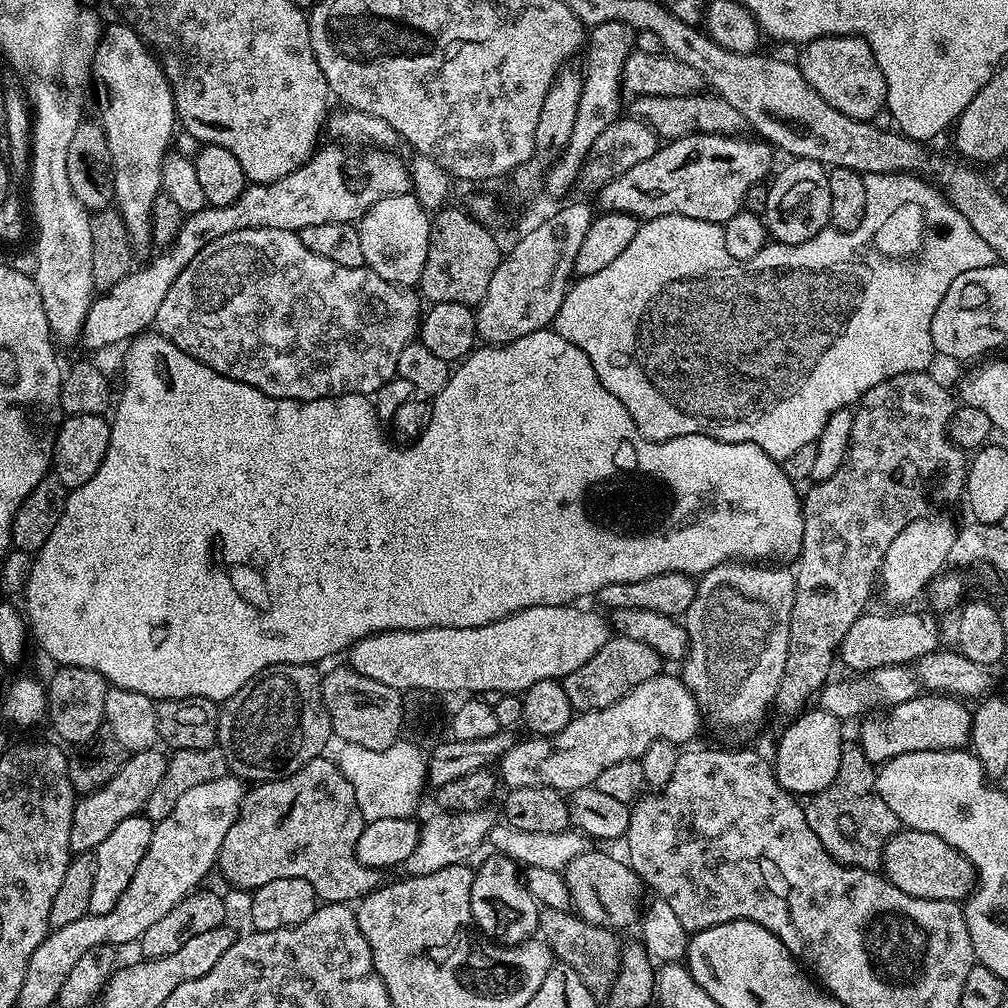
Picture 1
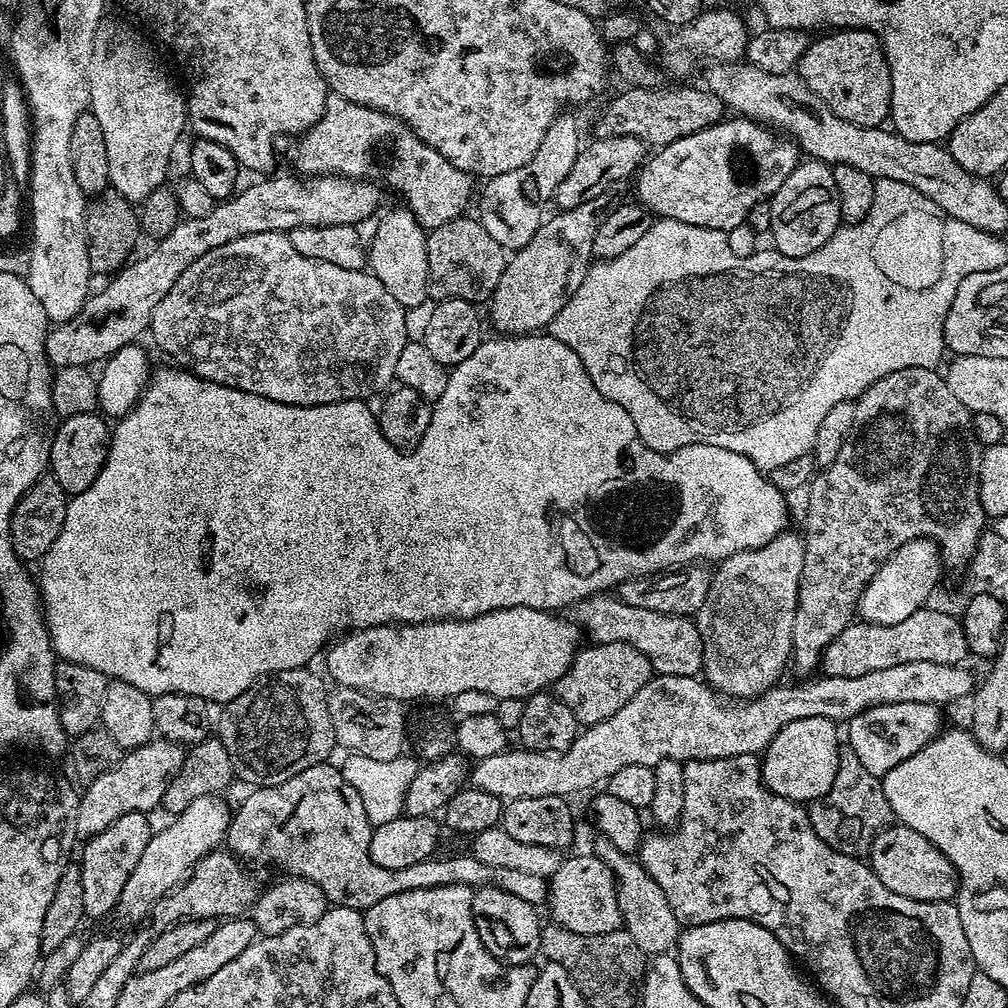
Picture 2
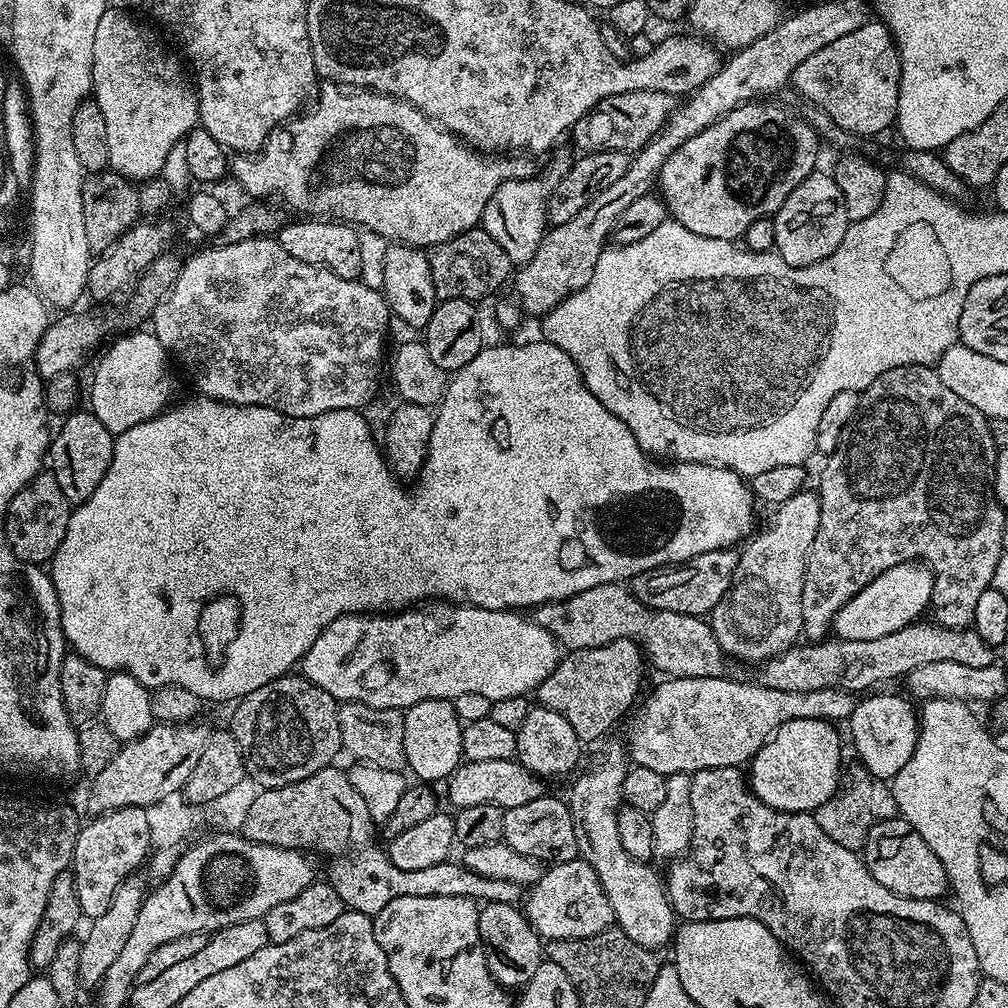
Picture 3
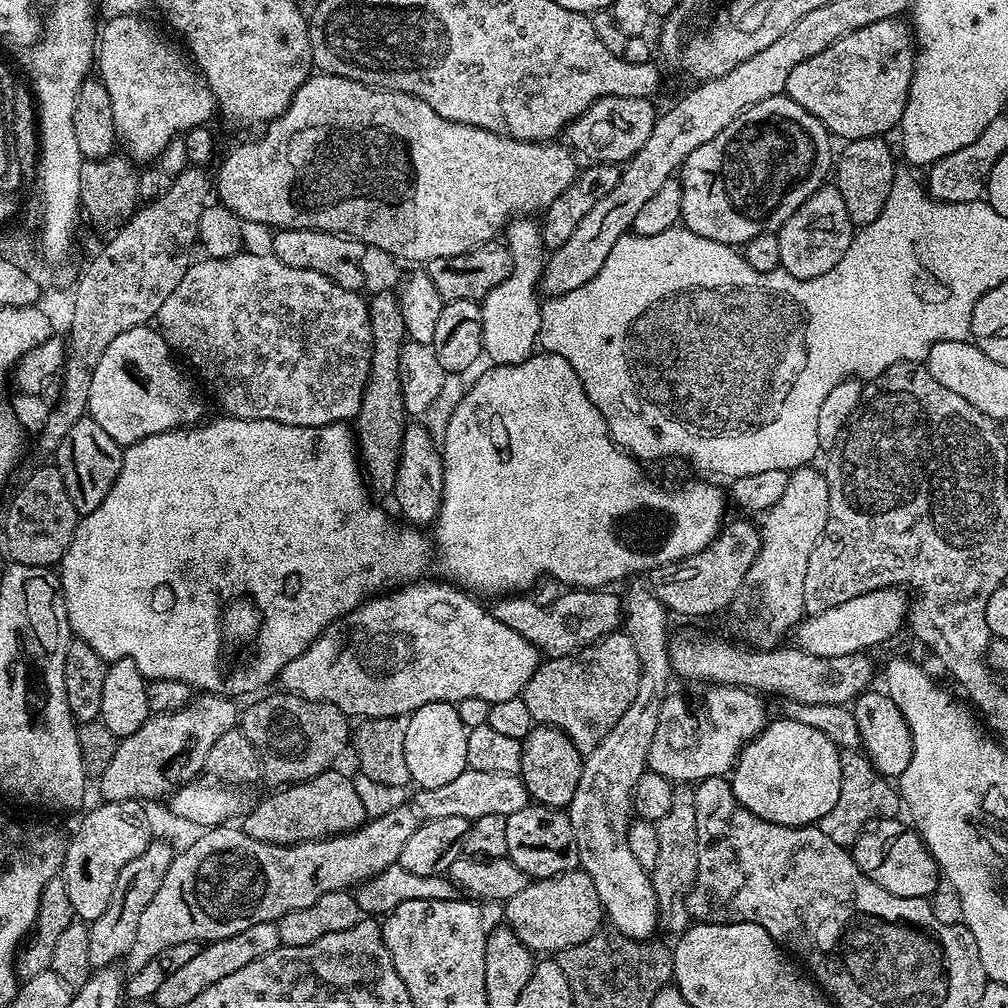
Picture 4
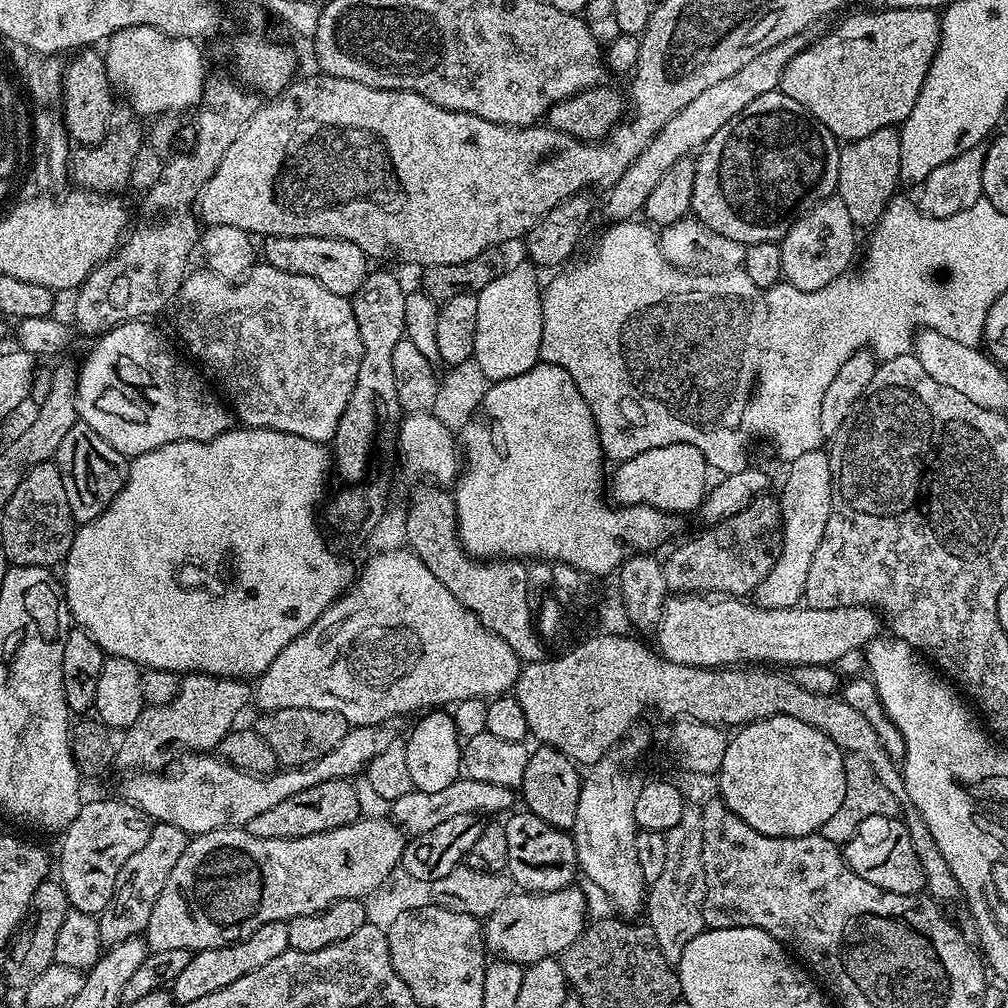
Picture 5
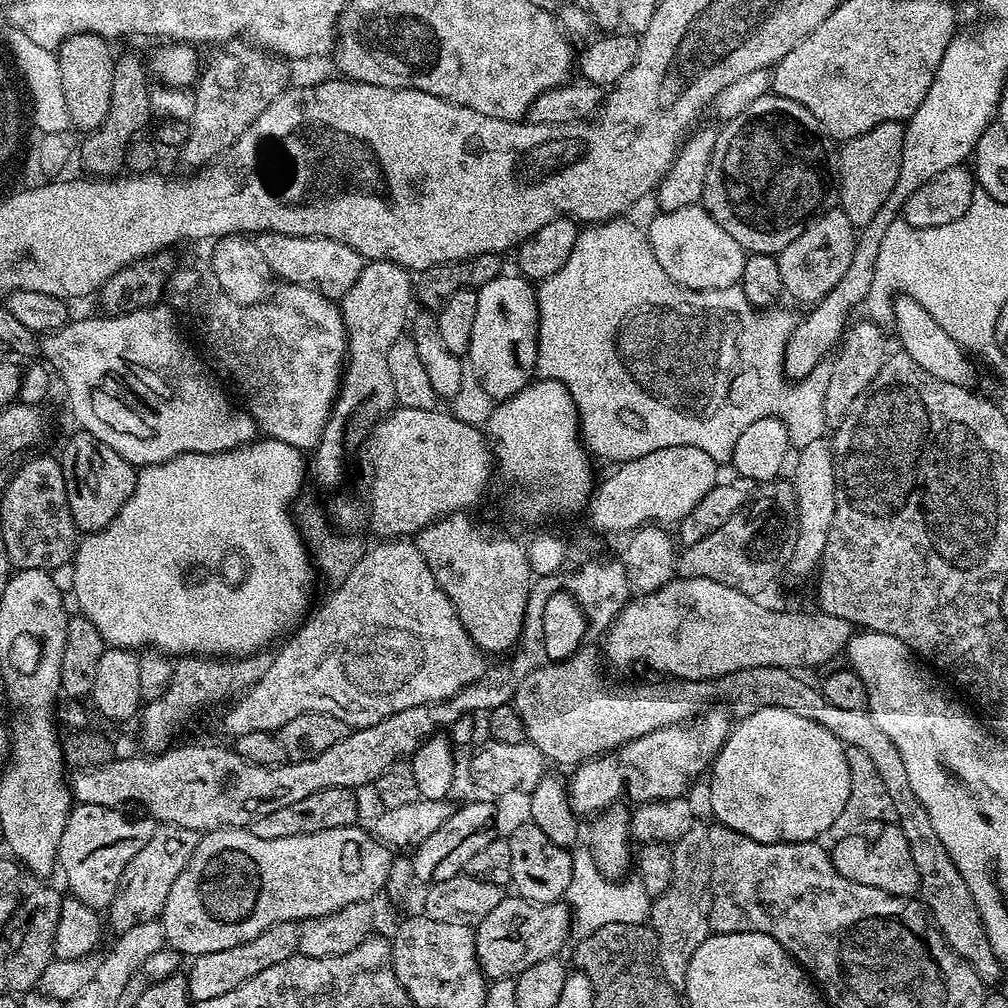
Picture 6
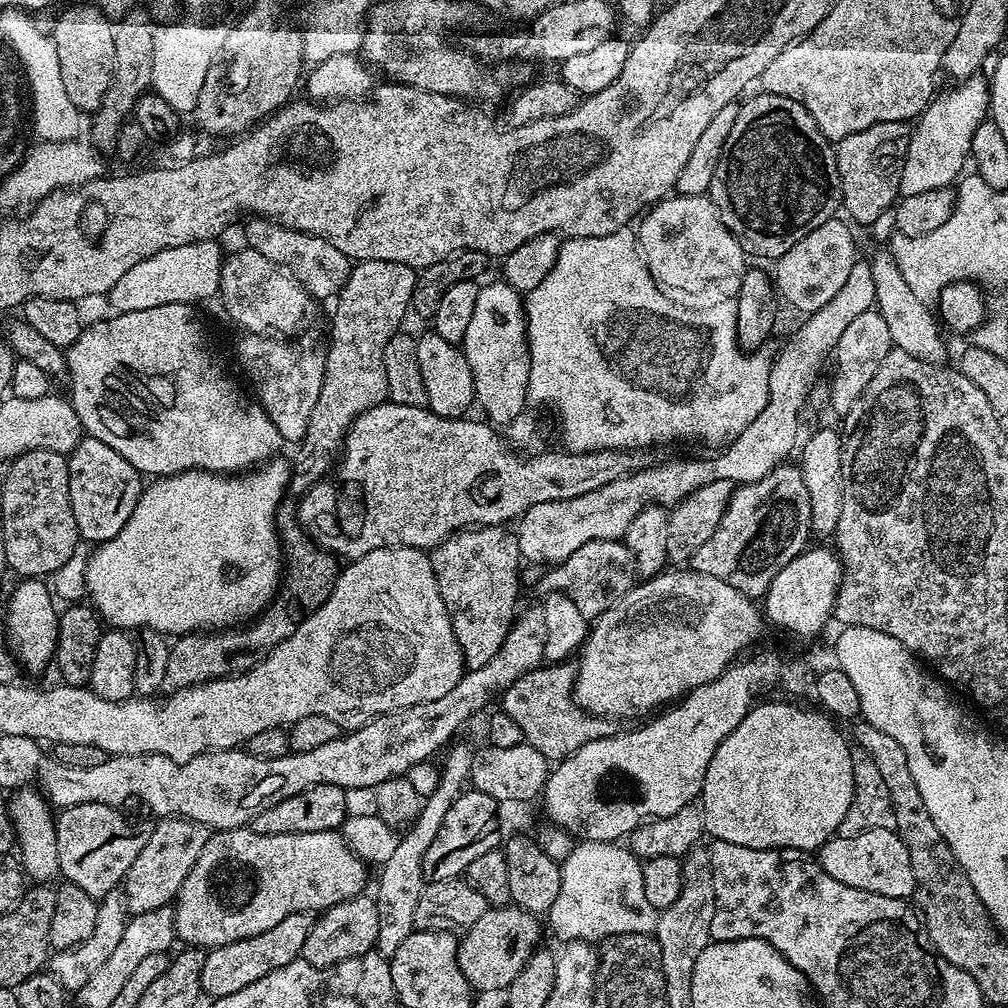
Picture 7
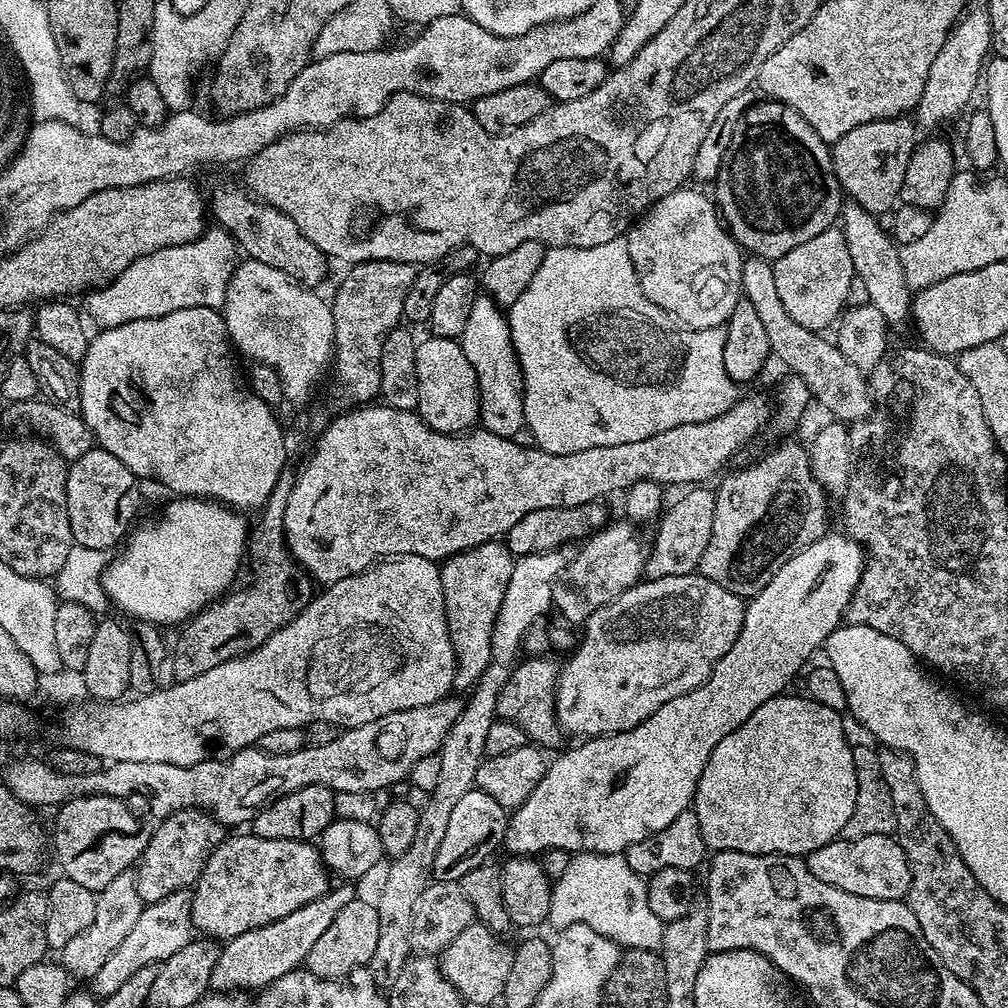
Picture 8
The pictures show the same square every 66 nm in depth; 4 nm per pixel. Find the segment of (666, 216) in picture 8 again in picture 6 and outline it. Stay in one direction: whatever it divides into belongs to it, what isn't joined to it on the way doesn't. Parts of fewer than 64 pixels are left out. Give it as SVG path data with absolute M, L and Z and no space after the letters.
M691 204L682 210L660 212L649 224L646 235L658 258L658 266L666 270L675 284L693 288L695 292L709 292L719 288L730 288L741 283L746 253L700 204Z

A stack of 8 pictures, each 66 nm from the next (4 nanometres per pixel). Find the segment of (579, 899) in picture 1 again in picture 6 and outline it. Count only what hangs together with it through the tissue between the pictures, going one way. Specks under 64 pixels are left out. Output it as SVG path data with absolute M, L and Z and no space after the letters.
M515 894L505 895L482 918L474 928L476 934L476 957L480 963L480 971L489 981L515 978L522 970L534 966L534 962L542 962L551 956L560 956L563 946L570 940L572 931L572 913L567 903L535 904Z

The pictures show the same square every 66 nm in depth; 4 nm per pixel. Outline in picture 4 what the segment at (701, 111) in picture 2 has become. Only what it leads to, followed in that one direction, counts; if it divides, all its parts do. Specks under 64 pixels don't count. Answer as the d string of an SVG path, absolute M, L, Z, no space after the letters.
M604 96L595 100L580 116L568 121L566 129L567 143L573 153L601 164L619 164L632 159L652 136L656 125L658 108L647 96L642 98L622 98L621 96Z

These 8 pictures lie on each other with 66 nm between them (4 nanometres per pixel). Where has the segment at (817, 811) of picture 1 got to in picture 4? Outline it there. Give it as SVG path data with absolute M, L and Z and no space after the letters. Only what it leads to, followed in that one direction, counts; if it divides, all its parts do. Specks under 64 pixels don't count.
M846 748L840 753L840 765L842 766L842 790L838 794L838 802L834 802L834 810L820 819L819 828L826 838L845 846L855 844L860 833L873 822L882 820L894 820L901 815L902 801L899 791L892 788L887 779L881 776L878 769L863 751Z

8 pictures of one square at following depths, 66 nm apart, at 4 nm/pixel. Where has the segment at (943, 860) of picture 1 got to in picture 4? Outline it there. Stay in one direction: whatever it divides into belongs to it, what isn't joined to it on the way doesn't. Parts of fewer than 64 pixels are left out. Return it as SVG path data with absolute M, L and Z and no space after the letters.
M900 818L875 821L871 826L865 828L860 833L860 837L856 839L855 844L851 845L851 854L856 859L858 870L862 870L862 874L866 874L866 878L878 882L878 886L882 886L882 890L890 890L890 894L898 894L902 898L931 897L931 892L942 884L942 873L936 865L936 859L928 852L924 839L916 833L915 827L909 826L907 823L904 825L902 821L903 819Z

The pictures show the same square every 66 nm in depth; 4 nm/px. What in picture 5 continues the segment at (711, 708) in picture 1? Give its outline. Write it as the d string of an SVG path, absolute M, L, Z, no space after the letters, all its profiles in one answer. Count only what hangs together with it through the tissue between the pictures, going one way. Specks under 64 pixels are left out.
M817 450L794 458L787 465L788 477L784 480L784 493L779 493L782 535L780 553L766 578L756 587L755 603L762 608L794 608L803 601L806 574L814 562L814 550L824 537L826 522L832 513L832 471L829 453Z

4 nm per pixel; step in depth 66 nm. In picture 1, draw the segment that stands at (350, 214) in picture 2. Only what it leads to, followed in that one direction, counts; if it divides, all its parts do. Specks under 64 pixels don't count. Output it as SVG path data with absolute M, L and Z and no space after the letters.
M336 146L340 148L330 148L328 150L321 149L313 155L311 160L308 160L298 170L294 170L290 174L286 174L286 178L278 178L278 182L270 182L269 184L254 184L249 183L245 187L244 192L237 200L230 202L230 206L206 206L202 210L185 215L184 225L182 230L178 230L178 238L174 238L174 242L170 242L168 248L159 249L149 264L133 267L132 271L128 273L126 278L122 278L113 288L107 289L103 294L97 295L92 301L90 310L86 314L86 322L80 331L79 343L85 344L88 348L108 348L111 344L123 345L125 342L131 341L133 338L141 335L145 330L151 329L156 322L156 315L158 314L158 306L162 306L162 298L166 298L166 290L170 290L170 286L174 286L174 282L178 278L178 274L182 274L182 270L186 270L186 266L190 266L190 262L199 254L206 246L210 246L210 242L214 242L214 238L222 238L222 234L230 234L234 230L244 230L246 228L273 228L274 230L290 230L291 232L301 232L306 226L322 226L326 222L342 222L343 224L356 224L364 215L368 213L368 208L374 206L374 202L378 202L381 196L397 196L398 194L409 194L412 192L412 177L410 175L410 168L407 163L403 164L398 157L392 153L392 150L364 150L360 156L360 160L351 160L348 157L349 149L344 146Z

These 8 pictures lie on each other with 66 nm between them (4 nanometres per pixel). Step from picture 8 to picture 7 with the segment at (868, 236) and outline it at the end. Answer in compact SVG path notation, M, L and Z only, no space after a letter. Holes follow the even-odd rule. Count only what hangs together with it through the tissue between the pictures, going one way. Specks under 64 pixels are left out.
M884 250L870 260L875 285L875 307L886 318L886 326L890 326L890 338L895 347L906 350L906 354L914 354L922 362L944 364L947 361L948 348L940 337L941 325L934 317L929 305L919 292L910 290L906 278L902 278L902 270L893 258L891 251ZM928 307L928 308L927 308Z

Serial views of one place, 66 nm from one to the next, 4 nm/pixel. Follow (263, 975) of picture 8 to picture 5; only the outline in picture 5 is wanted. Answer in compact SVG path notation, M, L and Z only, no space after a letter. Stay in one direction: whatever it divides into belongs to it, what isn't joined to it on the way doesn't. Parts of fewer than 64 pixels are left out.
M283 920L278 922L266 922L266 926L258 926L250 938L238 941L237 944L211 948L201 952L193 952L186 970L178 974L178 978L170 991L172 999L177 1005L183 1006L186 1002L194 1002L198 998L206 998L206 994L214 994L214 990L222 990L222 986L230 986L230 982L238 982L242 974L250 974L250 970L258 970L266 966L270 958L278 958L278 954L289 951L290 930Z

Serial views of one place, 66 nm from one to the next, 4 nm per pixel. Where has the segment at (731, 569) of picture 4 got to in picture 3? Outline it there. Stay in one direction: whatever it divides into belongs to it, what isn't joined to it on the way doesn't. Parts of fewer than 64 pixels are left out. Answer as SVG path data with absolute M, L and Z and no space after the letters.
M735 547L710 550L706 554L685 560L683 564L646 570L632 577L630 587L638 602L656 612L690 614L704 618L712 613L714 606L718 606L718 602L722 602L722 598L728 593L739 561L740 553Z

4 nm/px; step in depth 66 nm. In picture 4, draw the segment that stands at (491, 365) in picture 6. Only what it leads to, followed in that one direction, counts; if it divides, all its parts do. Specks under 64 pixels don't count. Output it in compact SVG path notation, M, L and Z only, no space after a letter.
M519 217L513 219L504 230L504 240L511 254L511 274L505 282L500 282L486 297L484 297L481 308L483 310L483 353L489 356L491 363L517 364L533 355L540 333L540 298L537 298L540 277L543 275L546 263L546 249L544 239L541 238L539 223L532 222L530 218Z

